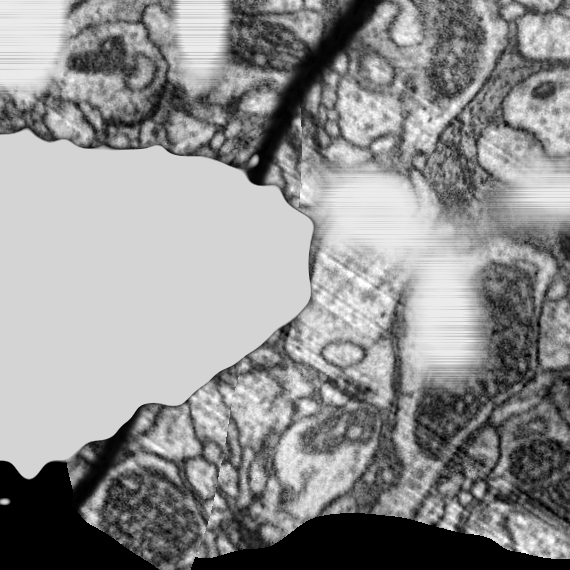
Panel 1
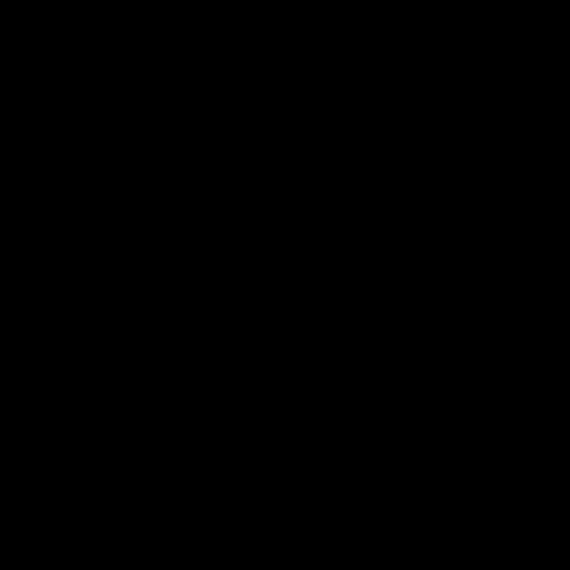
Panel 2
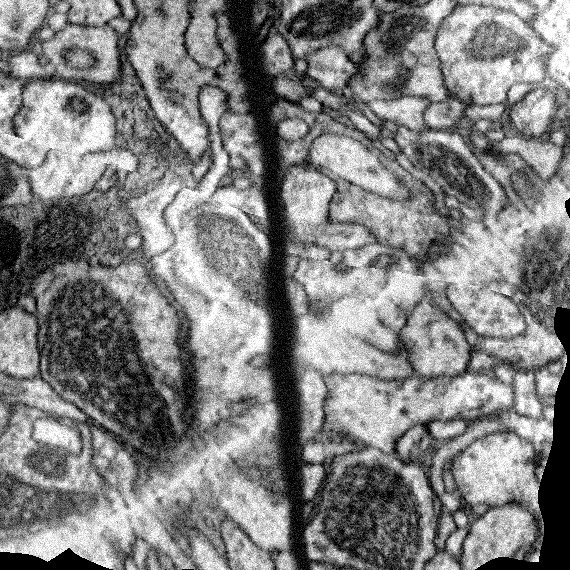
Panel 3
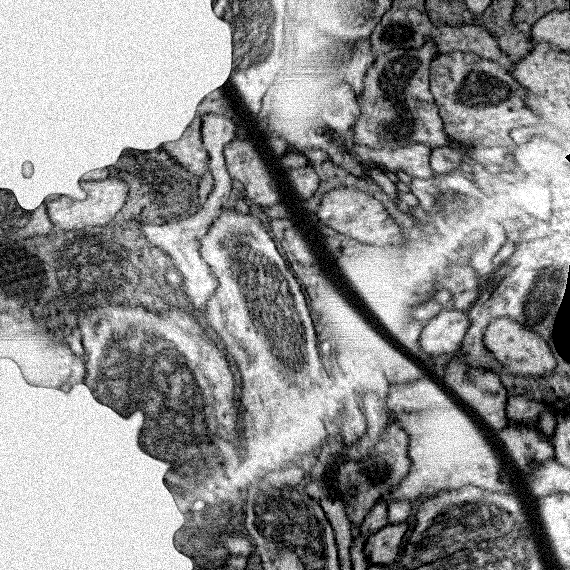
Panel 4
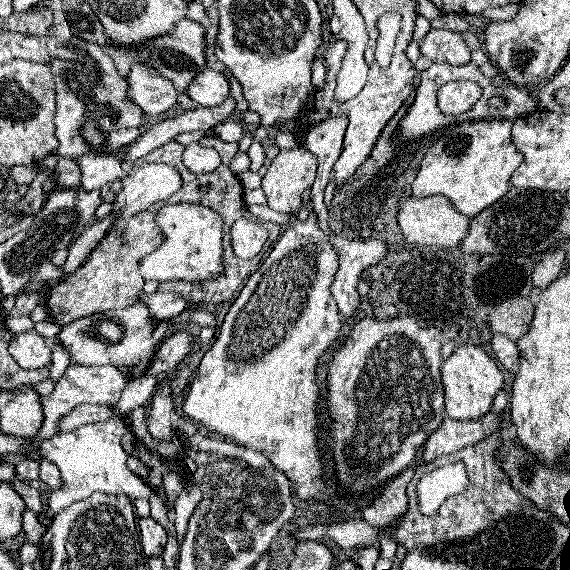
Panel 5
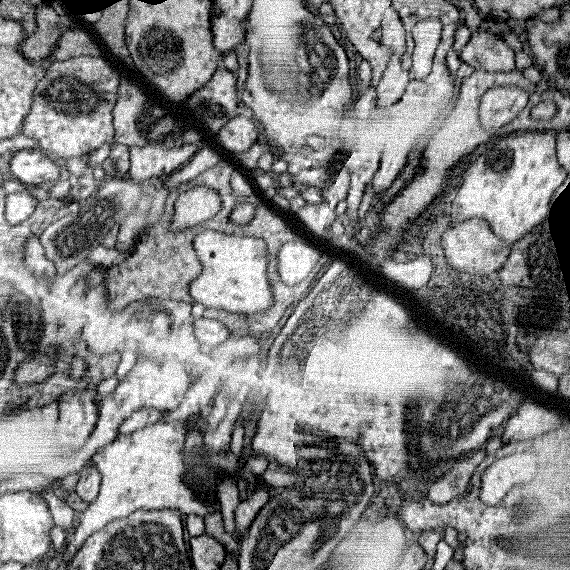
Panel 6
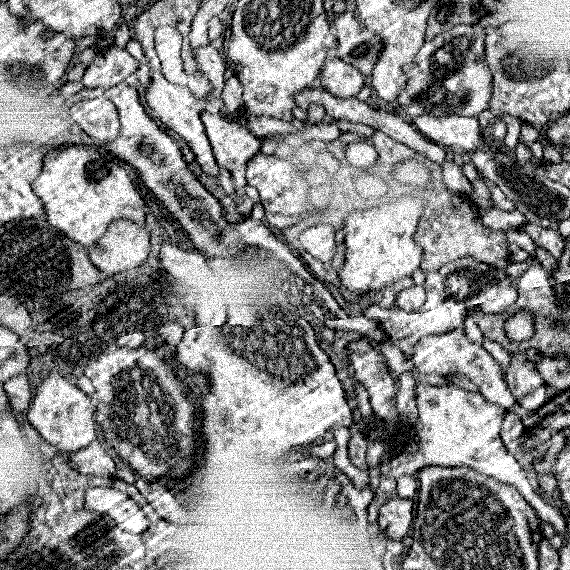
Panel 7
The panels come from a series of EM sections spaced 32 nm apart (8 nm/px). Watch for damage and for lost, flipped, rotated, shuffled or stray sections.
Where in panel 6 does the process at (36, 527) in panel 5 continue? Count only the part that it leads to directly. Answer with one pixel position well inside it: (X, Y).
(58, 533)

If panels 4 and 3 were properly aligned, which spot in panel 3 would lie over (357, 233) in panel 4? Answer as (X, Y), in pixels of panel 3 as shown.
(350, 174)

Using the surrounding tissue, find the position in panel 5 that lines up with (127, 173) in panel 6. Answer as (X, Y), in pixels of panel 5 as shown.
(81, 183)

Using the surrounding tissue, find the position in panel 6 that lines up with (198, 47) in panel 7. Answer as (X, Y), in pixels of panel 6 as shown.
(395, 44)

